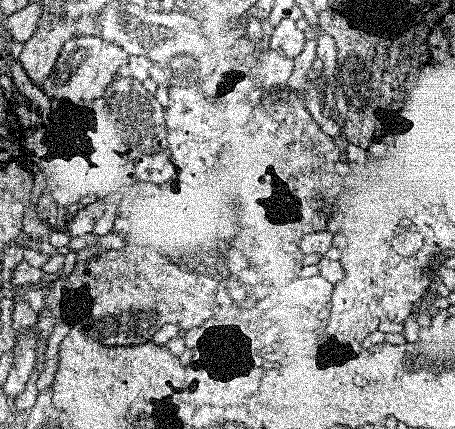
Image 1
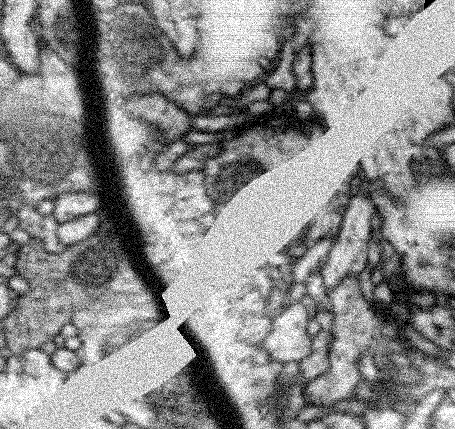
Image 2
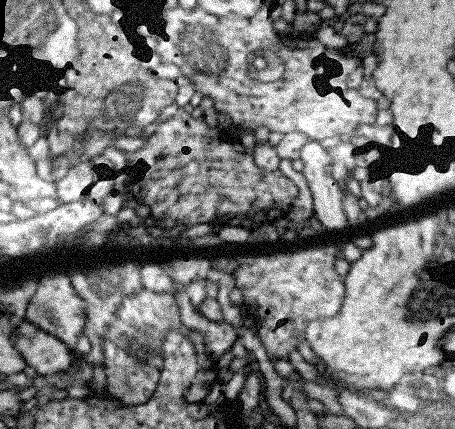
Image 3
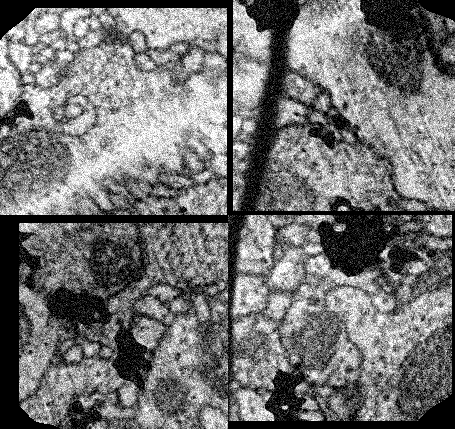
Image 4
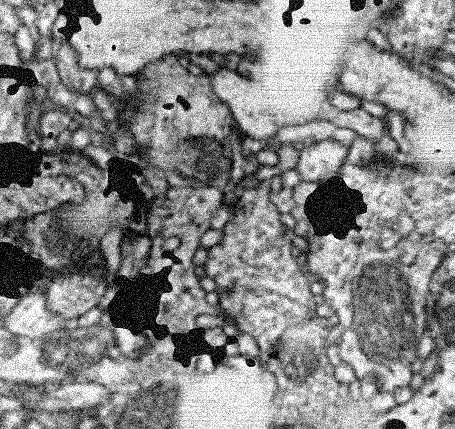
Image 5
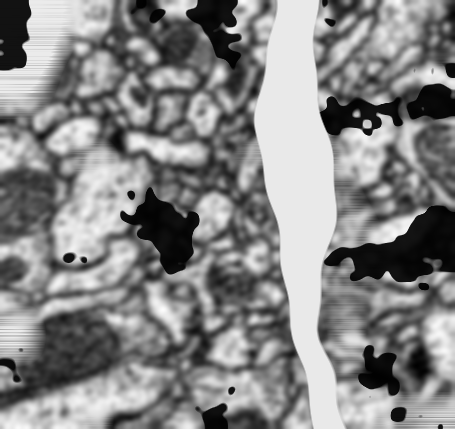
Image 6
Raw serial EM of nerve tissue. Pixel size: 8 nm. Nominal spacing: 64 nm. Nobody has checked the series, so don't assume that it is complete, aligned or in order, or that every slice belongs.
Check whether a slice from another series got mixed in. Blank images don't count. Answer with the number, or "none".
6

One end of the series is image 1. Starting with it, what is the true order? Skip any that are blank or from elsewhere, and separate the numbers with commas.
1, 3, 4, 5, 2

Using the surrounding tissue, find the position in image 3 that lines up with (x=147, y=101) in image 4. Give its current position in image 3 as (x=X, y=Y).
(x=316, y=104)

